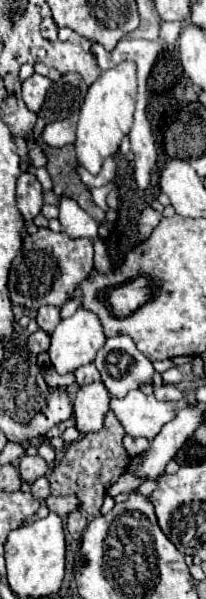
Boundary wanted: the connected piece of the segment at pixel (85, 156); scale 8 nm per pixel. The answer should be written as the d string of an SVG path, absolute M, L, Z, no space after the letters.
M122 62L116 68L104 70L88 88L88 94L80 108L80 120L78 120L78 132L76 132L76 158L80 164L84 164L84 168L88 168L88 172L98 174L102 168L102 160L118 152L122 138L132 128L134 104L136 104L136 64L134 62Z

